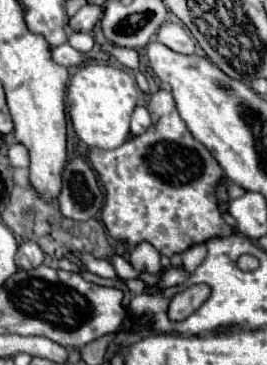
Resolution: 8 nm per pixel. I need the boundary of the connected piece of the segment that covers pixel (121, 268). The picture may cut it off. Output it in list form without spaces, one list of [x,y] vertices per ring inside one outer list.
[[[114,255],[114,257],[110,259],[110,263],[114,265],[116,273],[118,273],[122,279],[132,279],[132,277],[138,275],[138,273],[132,269],[132,265],[130,265],[124,257],[120,257],[120,255]]]

